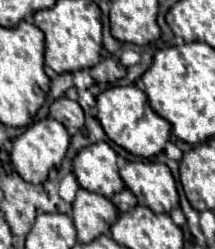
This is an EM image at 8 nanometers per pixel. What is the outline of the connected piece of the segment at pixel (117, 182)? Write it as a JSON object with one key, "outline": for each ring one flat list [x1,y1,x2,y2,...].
{"outline":[[96,142,84,148,74,158,74,174,84,190,106,198,112,198,118,190,126,188,118,172,118,154,106,142]]}

